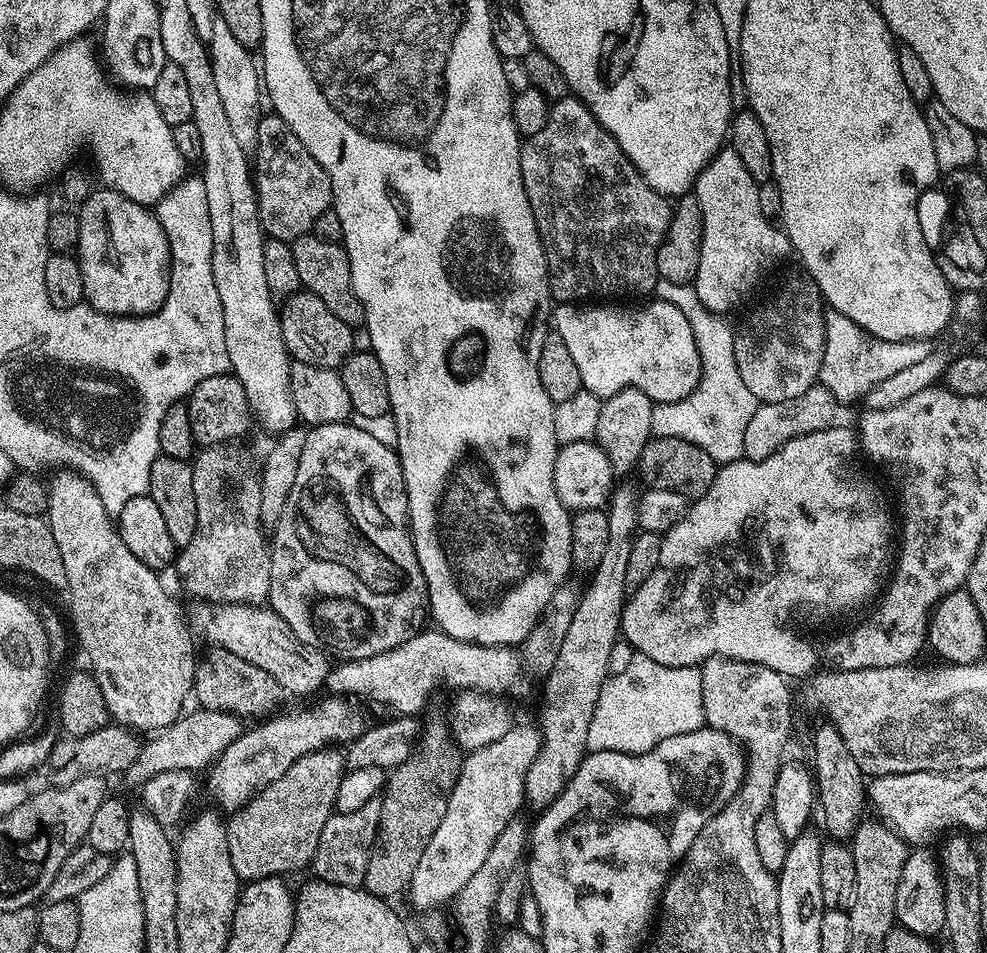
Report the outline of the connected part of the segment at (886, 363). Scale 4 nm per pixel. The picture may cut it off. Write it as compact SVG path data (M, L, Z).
M829 311L825 317L825 328L827 342L824 344L822 354L819 383L828 388L832 397L841 405L852 404L855 400L863 401L868 392L874 390L874 386L878 386L878 382L886 382L886 378L898 374L905 366L914 366L914 362L922 362L922 358L926 358L930 351L927 339L887 340L878 338L862 330L862 326L850 322L850 318L846 318L846 314L841 312Z

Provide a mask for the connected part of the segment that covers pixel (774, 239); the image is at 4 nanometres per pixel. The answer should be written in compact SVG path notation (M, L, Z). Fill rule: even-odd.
M725 146L705 166L696 179L694 194L702 206L702 250L694 287L698 298L712 312L728 311L755 286L760 275L772 268L784 255L792 252L792 244L783 227L776 228L758 203L760 184L746 170L742 158L731 146Z

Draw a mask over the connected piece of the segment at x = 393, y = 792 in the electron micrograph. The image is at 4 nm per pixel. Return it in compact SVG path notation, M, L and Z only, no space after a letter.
M432 720L423 725L418 743L408 757L387 773L380 802L380 825L376 841L366 866L363 887L376 896L393 898L407 889L418 862L434 838L442 818L446 814L446 802L458 782L462 749L444 720Z

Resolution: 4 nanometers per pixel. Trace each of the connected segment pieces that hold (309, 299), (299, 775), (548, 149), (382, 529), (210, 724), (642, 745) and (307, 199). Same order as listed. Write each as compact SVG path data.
M303 290L283 303L280 310L280 329L283 342L294 362L305 362L319 368L339 369L355 351L353 327L330 313L317 295Z
M330 747L323 752L311 752L306 754L306 758L298 758L298 762L294 762L294 766L290 766L282 778L270 782L270 786L266 786L227 817L230 862L234 865L234 874L238 874L241 882L261 880L267 876L283 877L284 872L296 872L299 868L307 869L311 865L318 850L318 838L322 838L322 826L326 826L334 814L338 786L345 771L343 751Z
M569 94L549 107L546 126L542 126L538 134L527 137L521 143L520 165L522 166L522 186L526 190L526 198L530 198L530 210L534 210L534 222L538 226L538 234L544 244L544 253L548 259L548 285L552 291L553 301L588 302L593 298L624 298L620 296L644 296L647 292L655 293L658 279L656 275L658 250L662 246L664 235L672 221L673 205L669 197L658 194L644 181L642 174L634 166L634 162L626 158L622 146L614 142L612 135L598 123L594 114L582 101Z
M354 422L315 425L309 431L306 446L302 446L302 458L298 462L294 490L290 490L290 498L286 498L282 518L278 518L272 535L270 538L270 586L266 600L272 611L278 613L288 624L293 626L308 624L308 632L299 633L302 643L319 646L329 653L337 652L341 656L339 658L341 661L359 662L368 660L374 654L394 650L394 646L402 646L402 642L414 638L425 627L424 619L427 621L430 616L428 587L423 568L418 562L415 542L412 540L412 530L408 523L408 494L404 485L400 458L393 445L378 442L378 438L374 438Z
M195 711L181 715L180 719L175 720L173 724L155 733L149 739L152 741L141 747L138 758L128 767L127 772L123 773L122 780L128 784L142 786L150 778L154 778L154 774L162 774L166 770L186 770L193 774L199 773L199 768L204 768L208 763L211 765L217 761L221 753L226 750L226 746L230 746L230 742L234 742L240 736L241 721L228 712Z
M636 654L633 655L630 666L622 670L622 674L611 674L604 681L598 694L594 718L590 718L586 748L588 752L645 752L658 746L658 742L666 738L674 738L674 734L690 734L702 727L705 727L705 723L702 710L702 674L699 667L662 666L662 662L654 662Z
M275 114L261 115L254 155L256 155L256 160L254 156L256 205L260 215L260 224L265 233L271 238L287 242L297 240L299 236L309 235L314 222L318 222L321 214L332 208L332 183L326 170L318 166L318 158L314 158L314 154L310 154L310 150L302 146L302 138L298 138L298 134L294 134L294 130L286 126L284 119Z

